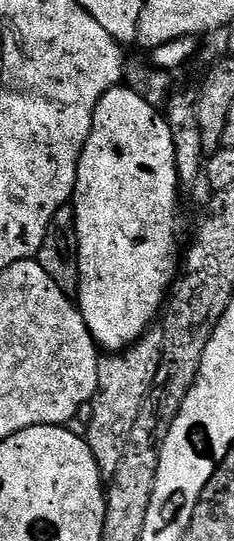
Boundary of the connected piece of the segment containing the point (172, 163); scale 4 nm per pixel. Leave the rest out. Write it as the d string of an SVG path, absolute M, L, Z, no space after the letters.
M125 84L114 86L97 104L93 112L93 124L83 146L83 151L77 164L77 180L73 205L77 220L77 244L79 245L79 292L77 305L89 332L93 336L96 346L103 352L118 352L132 346L139 337L151 329L153 323L160 317L165 303L169 298L169 291L177 280L181 270L181 246L179 250L179 169L173 148L173 132L169 128L166 117L156 107L150 106L137 92L133 92Z

